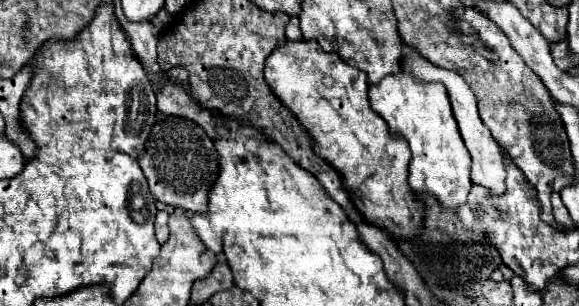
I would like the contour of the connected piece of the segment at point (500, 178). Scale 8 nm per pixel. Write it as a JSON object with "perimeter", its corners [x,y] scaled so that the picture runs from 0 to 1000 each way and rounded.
{"perimeter":[[[705,157],[705,190],[698,196],[698,216],[725,261],[736,261],[736,268],[763,268],[774,294],[774,314],[777,314],[777,333],[781,333],[781,359],[784,359],[784,386],[791,399],[791,418],[794,418],[794,438],[805,464],[805,484],[815,510],[815,556],[812,556],[812,588],[819,601],[829,601],[836,614],[846,621],[846,634],[870,634],[874,621],[874,549],[870,549],[870,523],[867,523],[867,490],[860,477],[860,464],[850,451],[846,425],[836,412],[836,399],[829,392],[826,379],[826,353],[822,353],[822,314],[815,301],[815,288],[801,268],[801,255],[788,235],[774,235],[767,222],[756,222],[756,216],[746,216],[746,203],[739,203],[736,190],[725,190],[712,157]]]}

